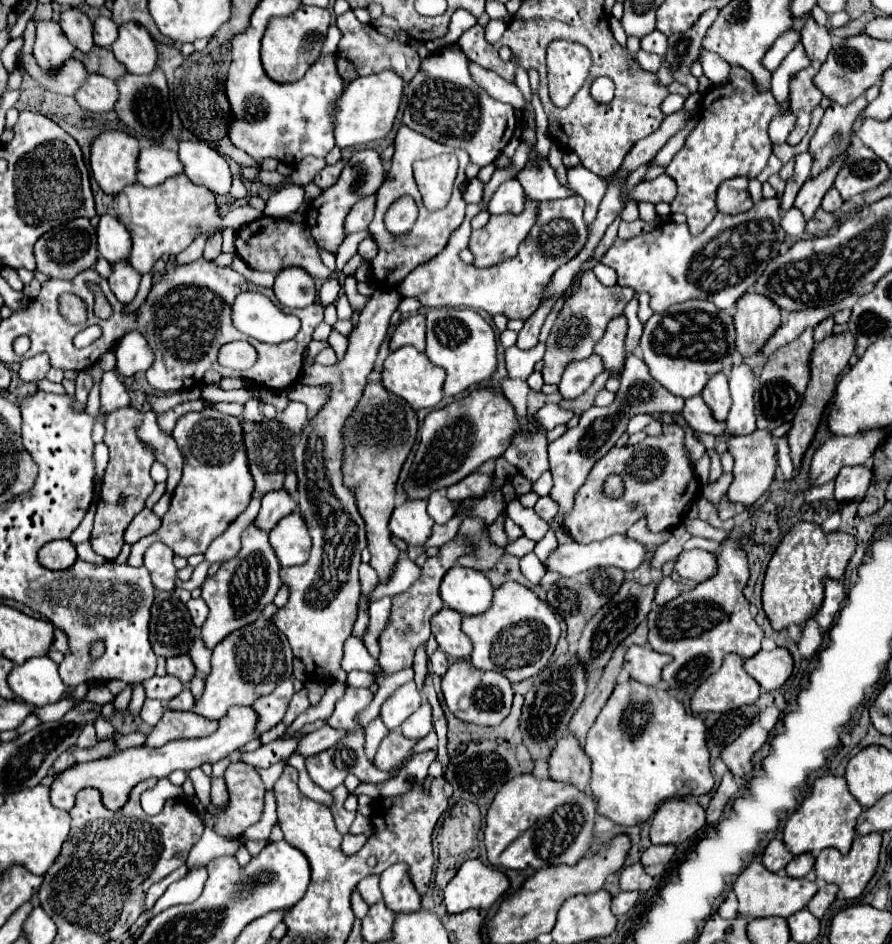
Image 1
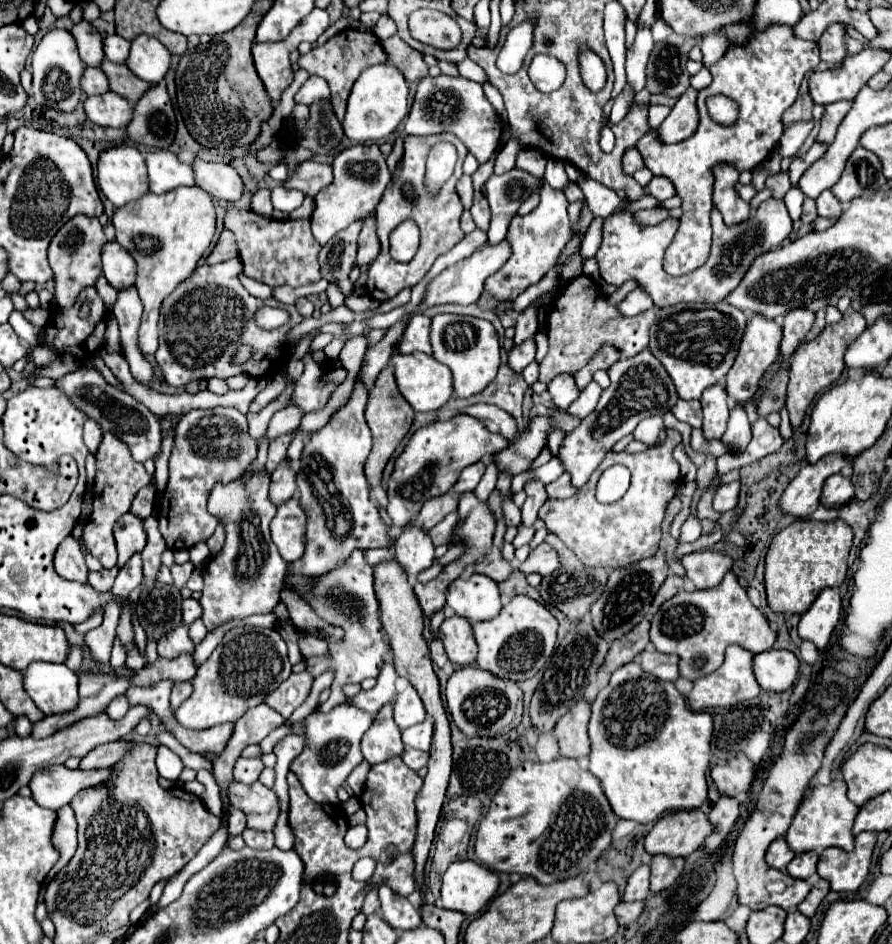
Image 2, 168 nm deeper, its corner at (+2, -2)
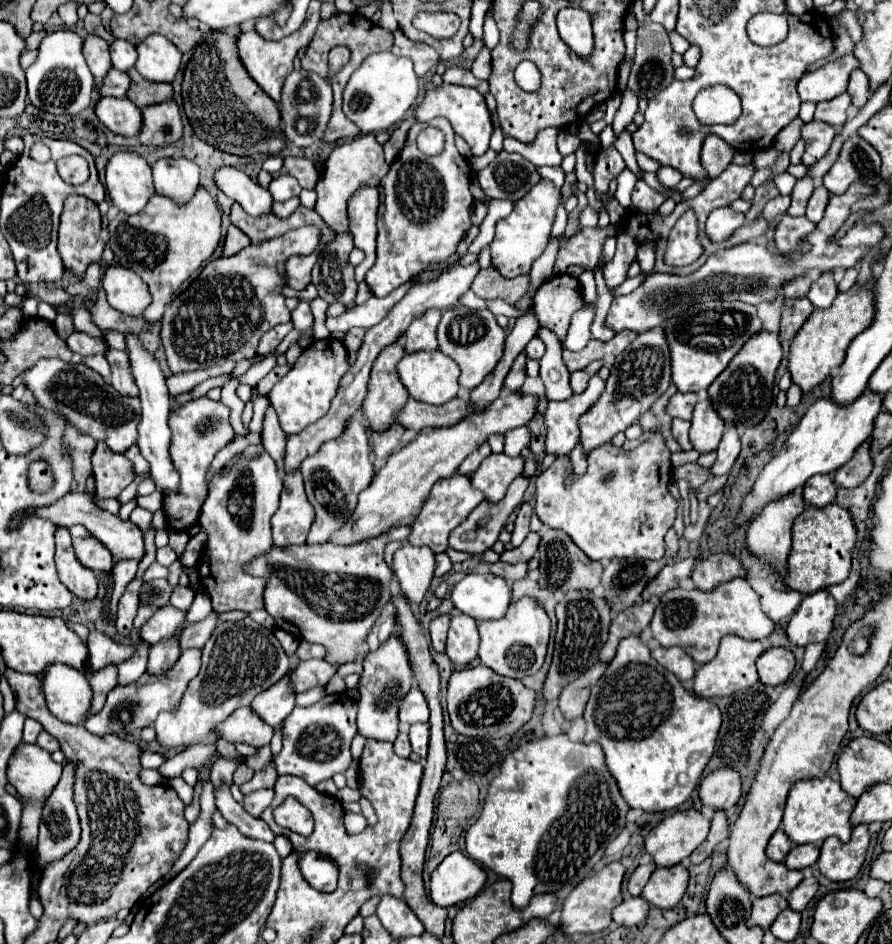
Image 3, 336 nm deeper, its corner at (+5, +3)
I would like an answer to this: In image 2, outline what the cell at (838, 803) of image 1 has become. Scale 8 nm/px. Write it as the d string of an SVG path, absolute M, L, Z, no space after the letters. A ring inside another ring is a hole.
M838 777L826 787L814 787L812 795L800 803L792 819L792 825L786 833L786 841L794 853L806 853L806 851L822 853L826 847L840 847L844 851L850 851L854 839L852 823L856 815L858 815L858 807L848 801L846 783L844 779Z

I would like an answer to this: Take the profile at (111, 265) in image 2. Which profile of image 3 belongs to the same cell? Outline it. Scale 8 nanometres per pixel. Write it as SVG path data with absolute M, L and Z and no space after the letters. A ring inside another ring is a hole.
M109 264L103 278L109 304L129 316L141 316L151 302L147 284L131 268L121 264Z

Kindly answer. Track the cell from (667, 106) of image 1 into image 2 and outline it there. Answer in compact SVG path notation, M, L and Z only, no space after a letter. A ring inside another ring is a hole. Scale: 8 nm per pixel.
M650 105L648 114L648 123L650 127L653 129L658 128L662 121L664 121L664 119L669 115L671 110L671 107L665 105L659 105L657 107Z

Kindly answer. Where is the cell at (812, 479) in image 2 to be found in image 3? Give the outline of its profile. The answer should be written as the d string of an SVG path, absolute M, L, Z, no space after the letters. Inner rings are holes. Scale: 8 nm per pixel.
M791 492L789 496L783 496L779 500L769 502L761 514L749 524L747 530L747 548L753 556L761 556L763 560L767 560L769 564L773 564L779 570L779 564L785 566L789 548L791 548L791 524L793 520L805 510L805 502L801 492Z

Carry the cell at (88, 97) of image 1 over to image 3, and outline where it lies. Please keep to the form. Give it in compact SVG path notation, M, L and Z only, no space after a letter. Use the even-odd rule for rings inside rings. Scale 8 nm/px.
M101 98L95 104L97 118L115 134L137 136L141 124L141 110L127 98Z

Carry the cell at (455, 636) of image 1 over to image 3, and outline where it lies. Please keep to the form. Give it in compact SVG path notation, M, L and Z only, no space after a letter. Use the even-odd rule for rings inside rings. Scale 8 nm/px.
M453 614L449 636L447 636L447 656L455 666L467 666L477 658L479 632L477 622L465 614Z

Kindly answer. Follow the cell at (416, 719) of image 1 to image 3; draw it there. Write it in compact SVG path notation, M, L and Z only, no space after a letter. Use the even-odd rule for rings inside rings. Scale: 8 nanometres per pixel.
M427 722L411 724L411 728L409 728L409 740L411 740L413 752L419 754L421 758L425 758L427 756L427 744L429 744L429 724Z

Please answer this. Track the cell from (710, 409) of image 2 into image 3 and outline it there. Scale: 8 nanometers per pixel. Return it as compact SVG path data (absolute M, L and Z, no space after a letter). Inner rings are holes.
M703 398L701 402L697 402L697 406L693 410L691 430L689 430L689 438L695 446L695 450L701 454L715 450L723 436L723 430L725 430L725 422L717 414L717 410L709 402L709 398Z

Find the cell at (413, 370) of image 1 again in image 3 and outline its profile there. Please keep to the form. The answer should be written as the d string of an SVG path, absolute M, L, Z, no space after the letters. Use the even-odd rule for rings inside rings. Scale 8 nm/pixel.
M439 350L405 354L401 358L401 362L397 364L397 372L399 372L399 378L401 378L403 386L407 388L409 396L419 400L419 402L427 402L427 404L439 406L439 404L445 404L451 398L455 398L457 392L459 392L459 384L457 384L459 366L449 356L445 356Z

